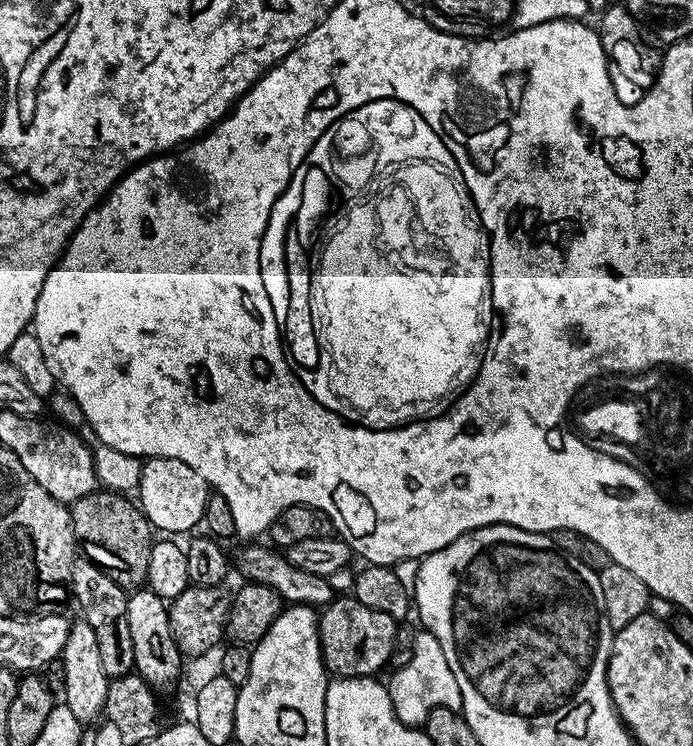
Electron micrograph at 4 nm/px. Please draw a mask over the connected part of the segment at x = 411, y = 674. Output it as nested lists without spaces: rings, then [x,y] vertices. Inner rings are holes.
[[[427,630],[417,631],[414,656],[406,666],[393,671],[390,677],[392,681],[386,684],[390,702],[394,706],[394,714],[403,724],[422,726],[428,721],[430,710],[435,708],[449,708],[455,712],[462,709],[462,690],[458,690],[458,682],[450,671],[450,662],[446,662],[446,654],[442,654],[438,638]]]

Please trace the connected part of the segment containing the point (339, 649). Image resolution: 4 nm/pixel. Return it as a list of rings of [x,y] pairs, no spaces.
[[[340,594],[319,613],[320,649],[324,666],[329,673],[341,676],[372,676],[387,665],[394,650],[395,630],[398,621],[382,610],[362,606],[355,595]]]

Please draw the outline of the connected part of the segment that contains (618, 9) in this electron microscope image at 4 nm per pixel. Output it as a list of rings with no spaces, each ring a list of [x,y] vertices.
[[[623,3],[615,4],[599,13],[598,35],[604,55],[608,58],[608,73],[618,102],[637,104],[655,84],[661,57],[658,52],[656,56],[654,49],[648,48],[641,25],[628,13],[627,7]]]

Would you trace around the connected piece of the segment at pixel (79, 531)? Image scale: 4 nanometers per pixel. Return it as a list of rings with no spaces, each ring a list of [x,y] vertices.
[[[97,490],[78,498],[70,505],[70,511],[79,551],[114,578],[121,588],[135,590],[148,579],[154,529],[139,507],[128,500],[131,499],[127,495],[118,492]]]

